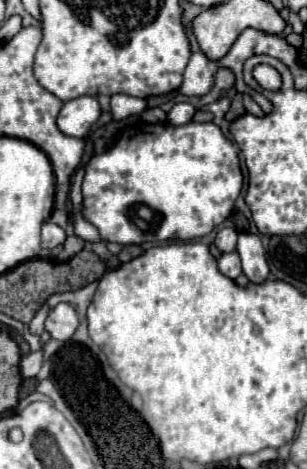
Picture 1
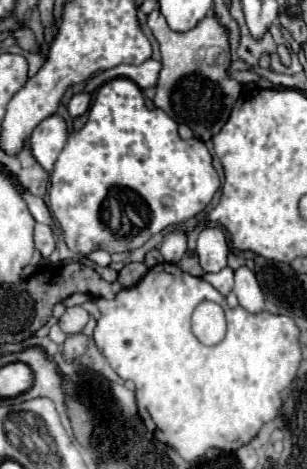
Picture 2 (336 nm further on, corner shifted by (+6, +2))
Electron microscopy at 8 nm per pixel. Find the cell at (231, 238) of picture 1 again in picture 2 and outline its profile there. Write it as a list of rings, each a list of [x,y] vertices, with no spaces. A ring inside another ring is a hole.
[[[205,227],[197,239],[197,255],[199,263],[205,271],[221,271],[227,265],[229,245],[225,233],[219,227]]]

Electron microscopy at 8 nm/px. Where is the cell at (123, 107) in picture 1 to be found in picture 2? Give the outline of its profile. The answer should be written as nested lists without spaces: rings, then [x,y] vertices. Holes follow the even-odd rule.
[[[77,93],[69,101],[69,107],[67,109],[69,109],[69,113],[73,117],[79,117],[79,115],[83,115],[89,109],[89,105],[91,105],[91,93]]]

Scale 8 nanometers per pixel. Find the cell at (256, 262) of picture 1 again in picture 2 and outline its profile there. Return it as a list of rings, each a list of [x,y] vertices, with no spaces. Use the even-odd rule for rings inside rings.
[[[241,265],[235,269],[235,287],[233,287],[239,305],[245,307],[251,313],[259,313],[263,311],[265,305],[265,295],[255,279],[255,273],[247,267]]]

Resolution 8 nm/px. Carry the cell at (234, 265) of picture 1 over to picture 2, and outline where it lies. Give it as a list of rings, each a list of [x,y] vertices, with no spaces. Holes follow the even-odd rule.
[[[225,267],[219,273],[205,273],[205,281],[209,281],[221,295],[227,295],[233,289],[233,269]]]

